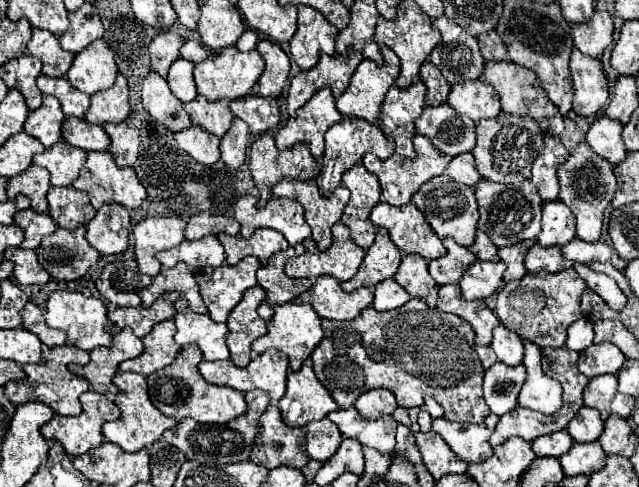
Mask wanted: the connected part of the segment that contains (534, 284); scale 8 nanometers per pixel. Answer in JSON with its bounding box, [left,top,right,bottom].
[496,269,586,347]

